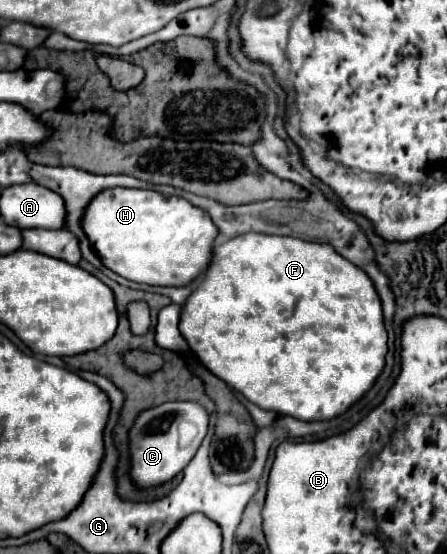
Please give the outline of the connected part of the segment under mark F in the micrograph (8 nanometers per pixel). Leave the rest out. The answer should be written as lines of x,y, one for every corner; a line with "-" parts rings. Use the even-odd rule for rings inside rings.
246,232
242,236
236,236
220,246
214,246
212,260
208,268
204,270
196,290
186,298
182,306
182,320
180,320
180,334
188,340
190,350
198,356
198,360
220,380
224,380
230,388
244,394
250,402
264,410
272,410
284,416
292,416
298,420
326,420
342,414
350,404
354,404
358,398
364,396
364,392
370,390
374,380
384,368
384,356
388,352
386,348
386,330
384,330
384,318
382,318
382,304
378,300
378,294
372,286
372,280
360,270
354,268
346,258
338,256
334,248
328,244
318,242
306,242
300,238
286,238
286,236
270,236
270,234
258,234
258,232

